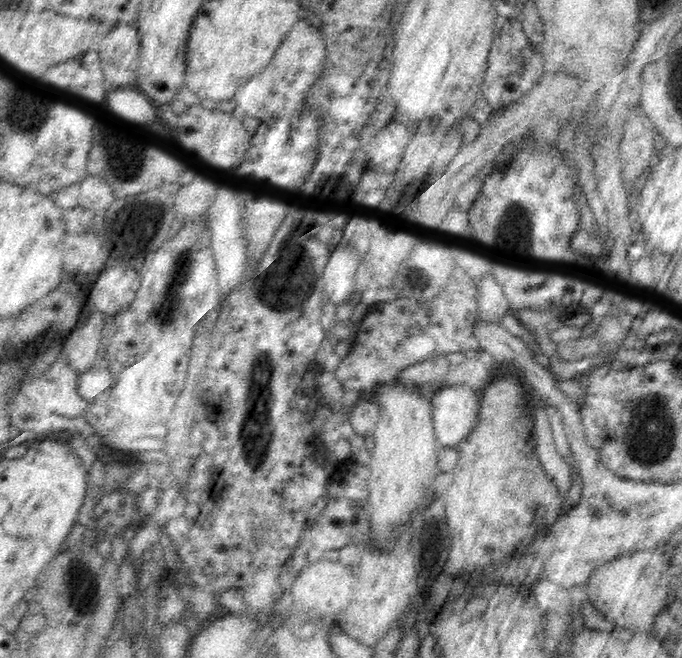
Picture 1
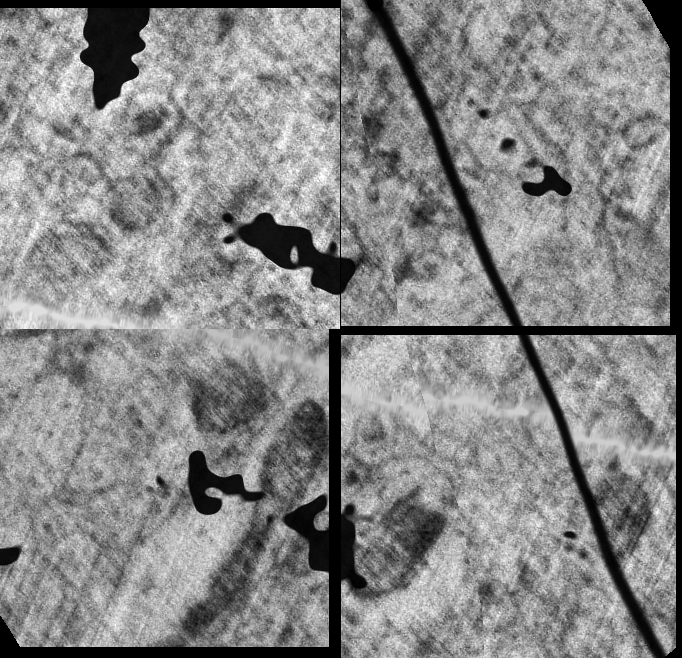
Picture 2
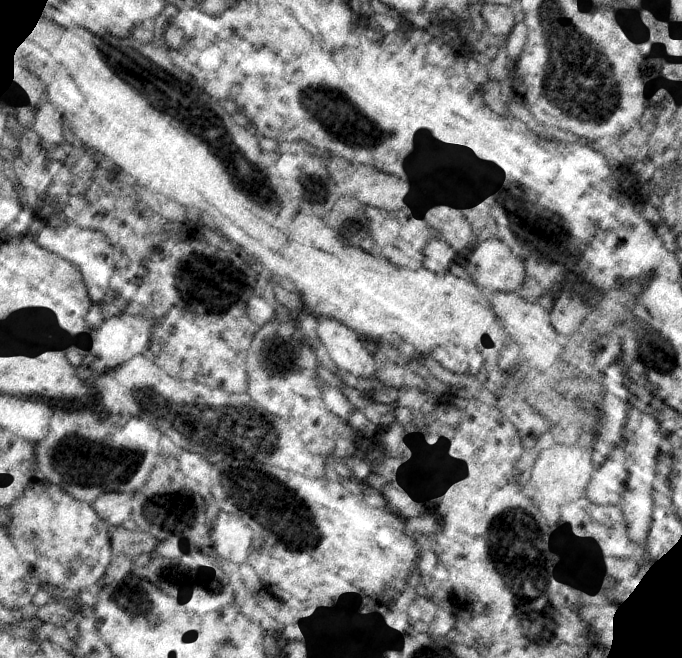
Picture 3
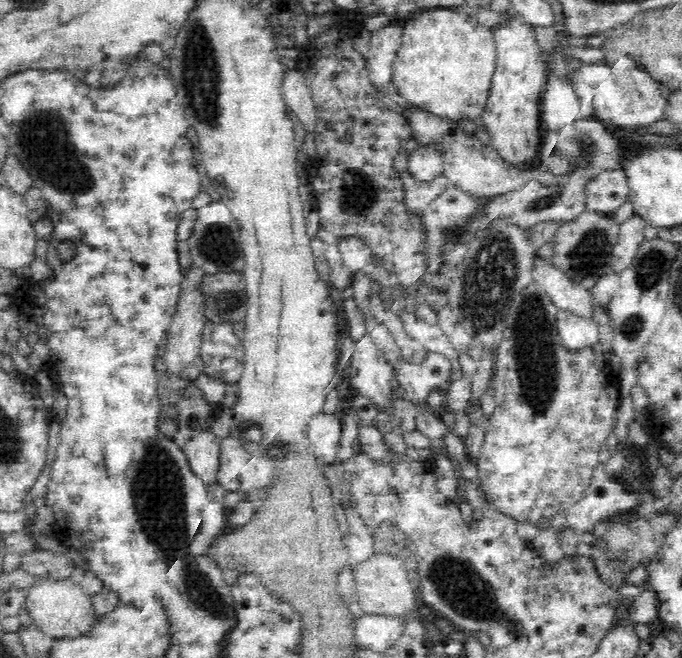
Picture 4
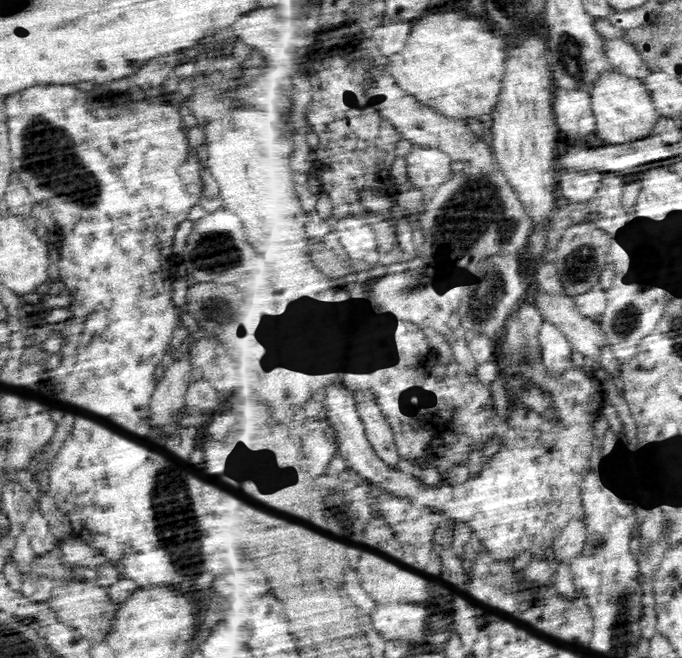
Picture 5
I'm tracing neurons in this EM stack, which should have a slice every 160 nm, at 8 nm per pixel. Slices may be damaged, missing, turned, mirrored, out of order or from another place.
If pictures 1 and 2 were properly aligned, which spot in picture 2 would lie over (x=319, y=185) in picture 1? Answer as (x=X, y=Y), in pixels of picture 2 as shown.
(x=204, y=409)

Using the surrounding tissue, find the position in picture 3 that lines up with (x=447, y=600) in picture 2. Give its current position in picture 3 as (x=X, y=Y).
(x=377, y=55)

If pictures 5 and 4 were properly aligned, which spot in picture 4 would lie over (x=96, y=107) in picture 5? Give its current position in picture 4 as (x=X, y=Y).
(x=93, y=99)

